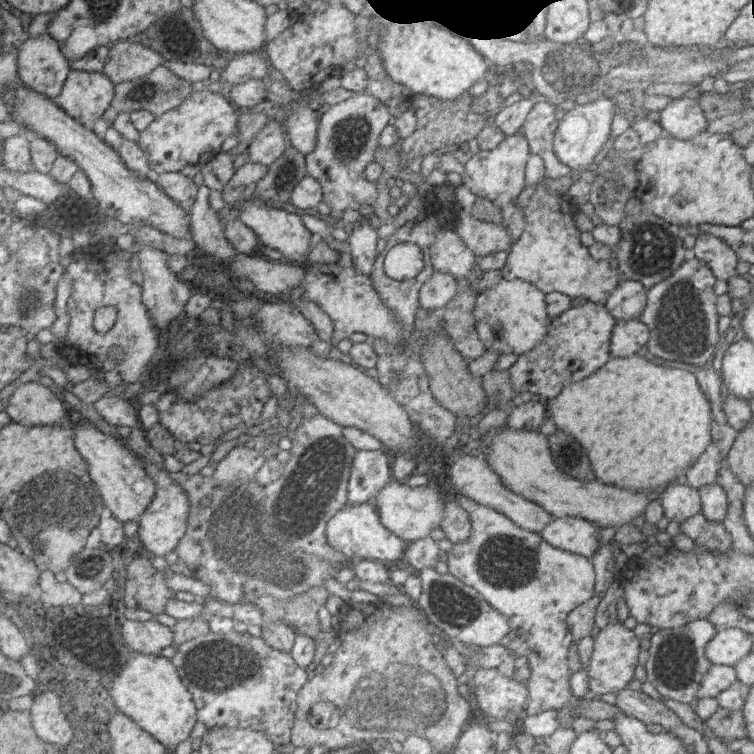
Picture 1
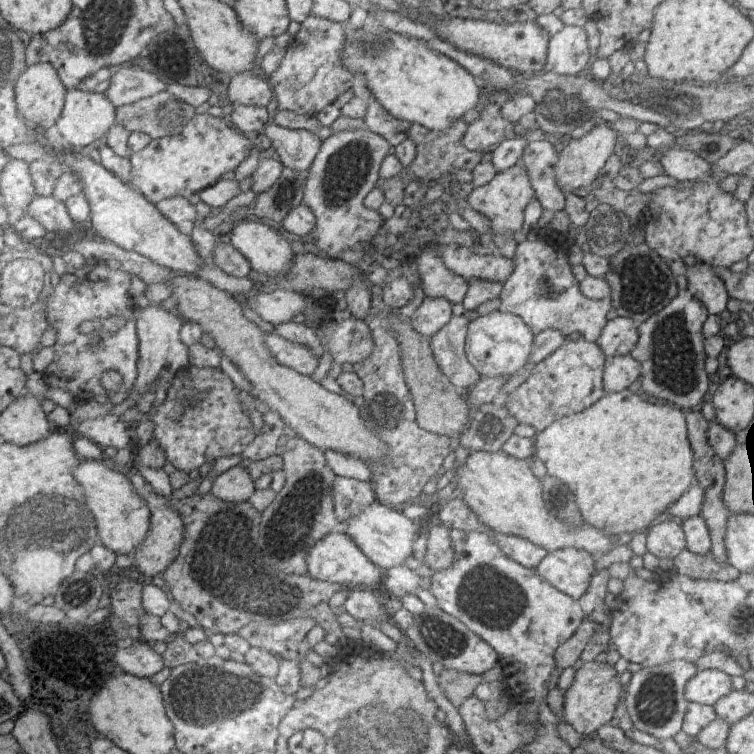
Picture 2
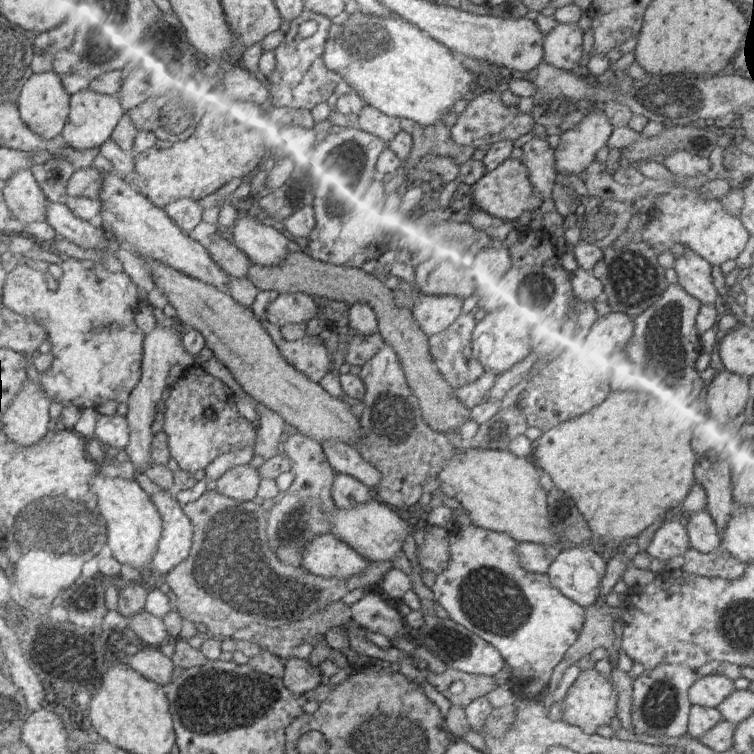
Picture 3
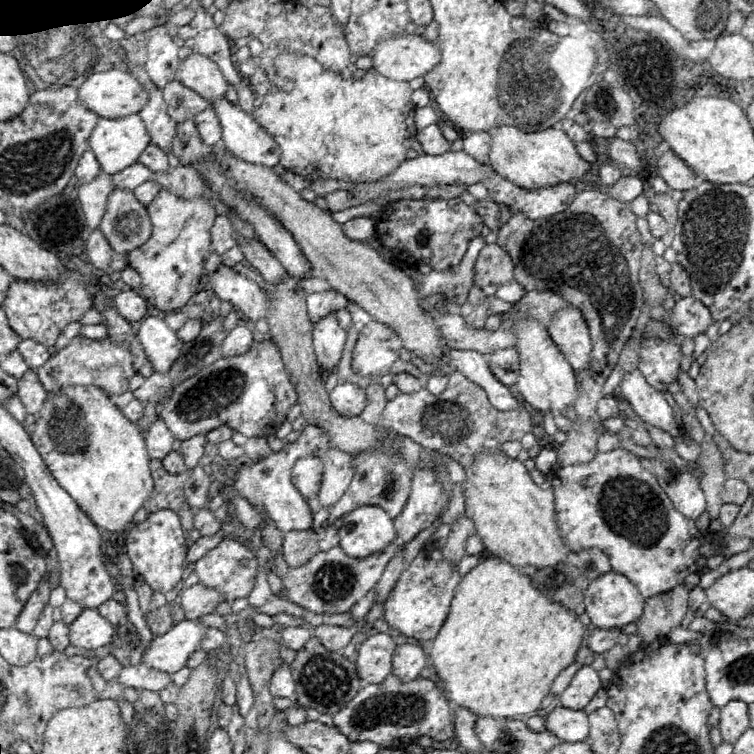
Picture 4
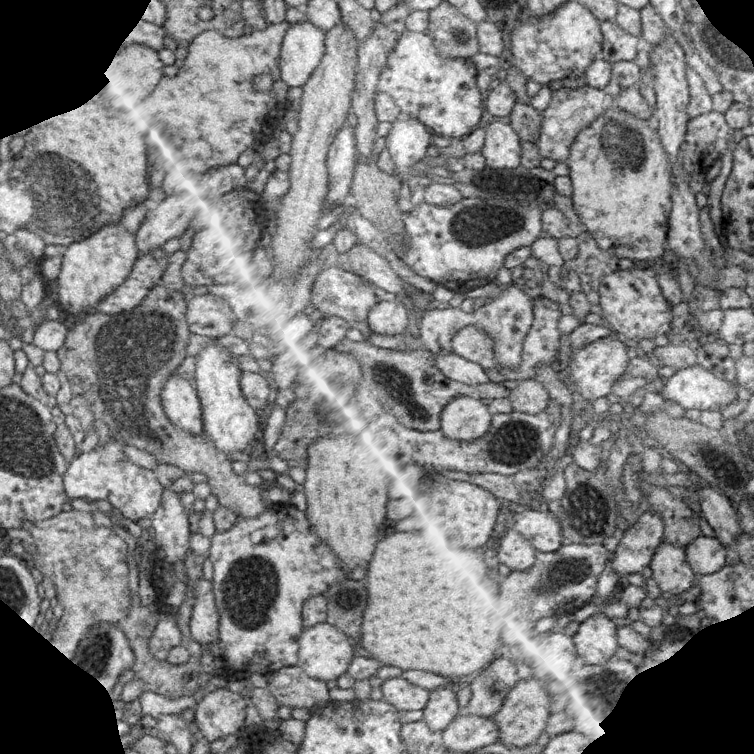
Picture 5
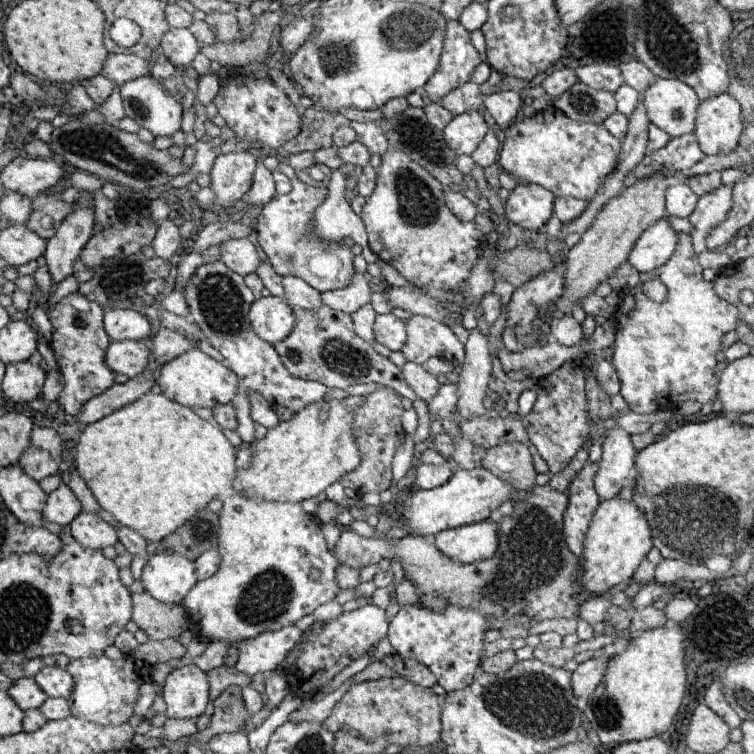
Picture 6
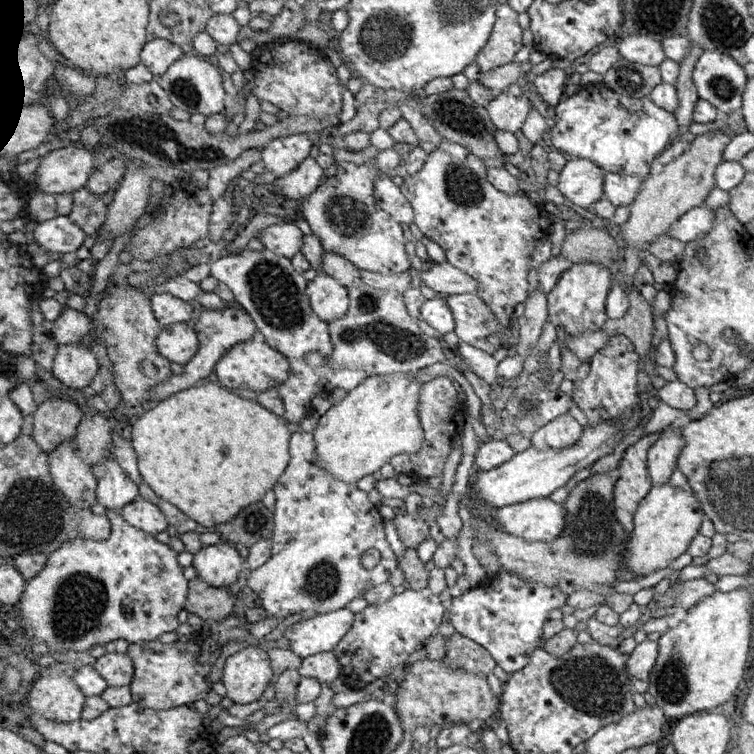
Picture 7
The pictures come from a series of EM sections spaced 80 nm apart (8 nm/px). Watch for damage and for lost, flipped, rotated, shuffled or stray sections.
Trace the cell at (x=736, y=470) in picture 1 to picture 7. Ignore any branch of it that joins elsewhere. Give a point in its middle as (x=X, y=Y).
(x=54, y=422)

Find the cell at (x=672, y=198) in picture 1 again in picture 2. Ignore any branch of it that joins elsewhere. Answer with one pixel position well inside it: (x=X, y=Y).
(x=704, y=222)

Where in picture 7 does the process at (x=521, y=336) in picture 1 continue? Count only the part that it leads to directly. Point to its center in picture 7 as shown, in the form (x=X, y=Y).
(x=327, y=298)

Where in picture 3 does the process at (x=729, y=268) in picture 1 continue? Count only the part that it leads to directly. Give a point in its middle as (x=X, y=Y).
(x=694, y=273)

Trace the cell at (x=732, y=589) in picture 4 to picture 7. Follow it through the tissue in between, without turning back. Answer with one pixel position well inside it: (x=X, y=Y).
(x=246, y=675)

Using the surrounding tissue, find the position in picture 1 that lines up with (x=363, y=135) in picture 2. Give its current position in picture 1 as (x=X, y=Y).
(x=364, y=104)

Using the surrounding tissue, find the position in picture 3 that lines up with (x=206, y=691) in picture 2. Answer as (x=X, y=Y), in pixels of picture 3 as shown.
(x=212, y=695)

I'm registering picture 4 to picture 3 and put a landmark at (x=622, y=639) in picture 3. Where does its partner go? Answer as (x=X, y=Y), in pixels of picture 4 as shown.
(x=678, y=637)

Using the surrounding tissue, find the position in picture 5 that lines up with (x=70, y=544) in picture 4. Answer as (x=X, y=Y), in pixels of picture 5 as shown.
(x=697, y=247)

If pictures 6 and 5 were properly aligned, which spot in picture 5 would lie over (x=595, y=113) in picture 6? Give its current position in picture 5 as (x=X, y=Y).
(x=443, y=29)

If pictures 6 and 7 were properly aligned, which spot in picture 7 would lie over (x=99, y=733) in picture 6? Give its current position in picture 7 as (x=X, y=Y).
(x=159, y=721)

